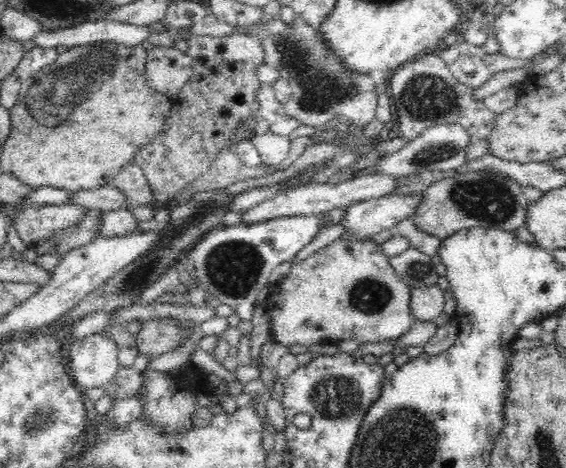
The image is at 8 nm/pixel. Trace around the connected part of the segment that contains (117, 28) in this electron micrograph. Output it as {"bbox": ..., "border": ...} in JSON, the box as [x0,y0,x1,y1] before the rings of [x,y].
{"bbox":[31,19,152,50],"border":[[[103,19],[86,24],[77,24],[70,28],[50,30],[43,28],[31,38],[37,50],[46,48],[55,50],[59,46],[88,46],[96,42],[115,42],[120,46],[138,46],[152,36],[150,25],[138,26],[115,20]]]}

